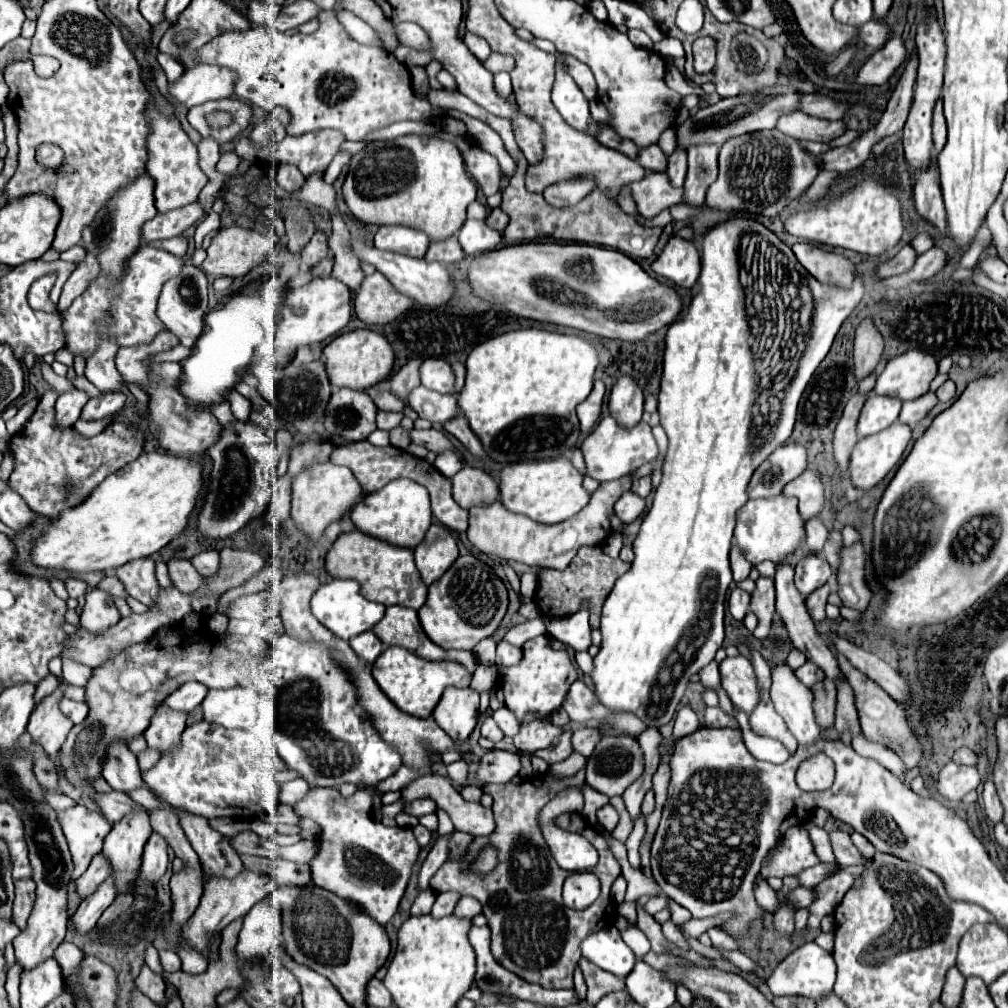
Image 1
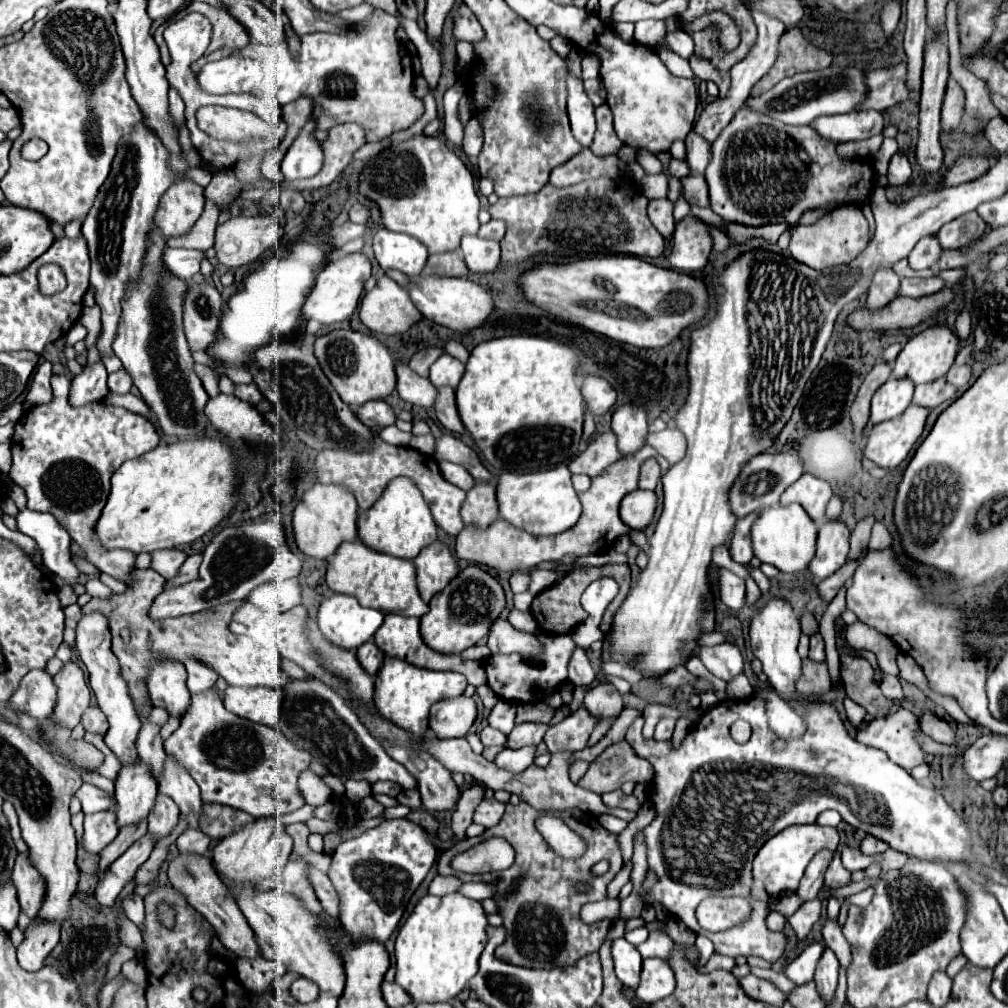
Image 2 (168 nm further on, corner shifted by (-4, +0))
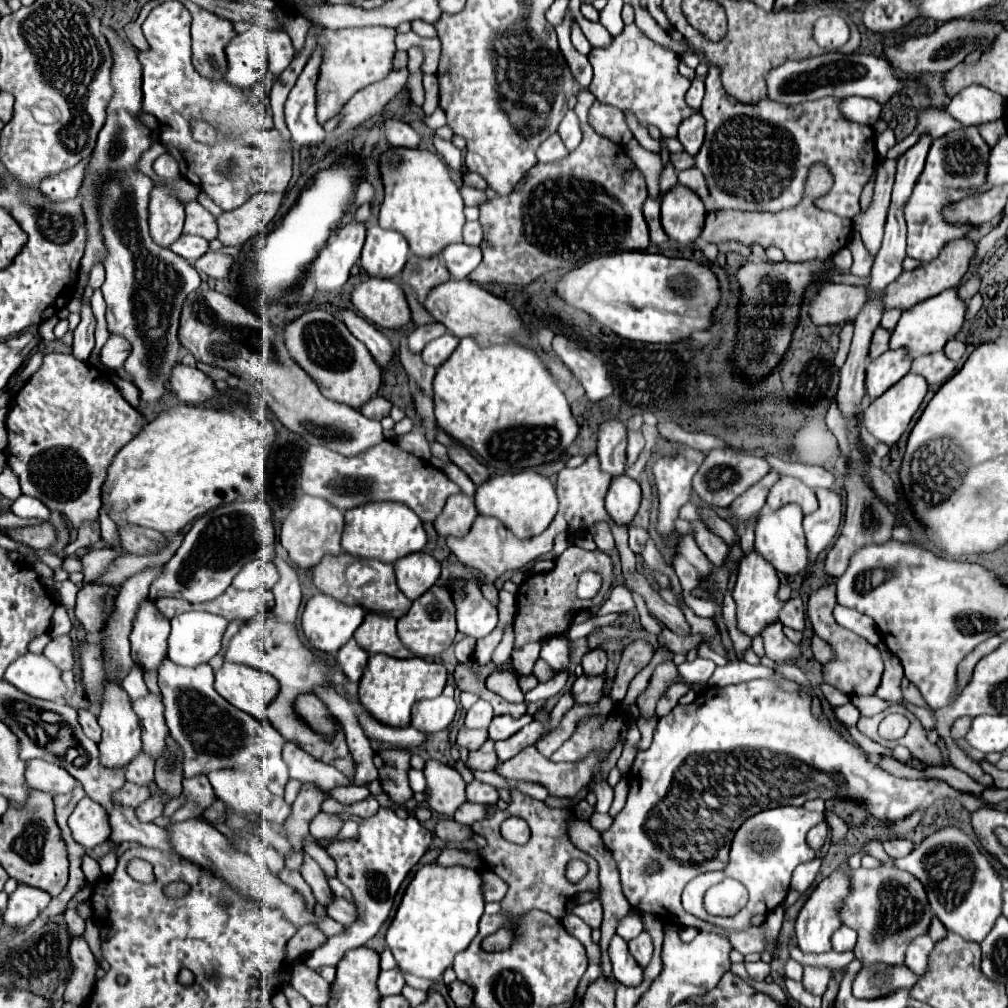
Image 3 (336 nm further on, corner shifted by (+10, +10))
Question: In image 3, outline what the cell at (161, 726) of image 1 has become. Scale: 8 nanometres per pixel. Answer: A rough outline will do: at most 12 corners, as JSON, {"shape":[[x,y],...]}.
{"shape":[[142,600],[130,634],[144,670],[166,658],[170,620],[154,600]]}

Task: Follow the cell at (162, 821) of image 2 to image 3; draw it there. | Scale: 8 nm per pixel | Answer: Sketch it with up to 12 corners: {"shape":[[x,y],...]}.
{"shape":[[144,750],[126,766],[128,782],[154,788],[154,760]]}

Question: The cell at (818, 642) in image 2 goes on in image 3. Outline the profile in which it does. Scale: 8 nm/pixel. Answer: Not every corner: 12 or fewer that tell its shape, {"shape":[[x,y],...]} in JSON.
{"shape":[[800,596],[784,602],[780,622],[804,630],[804,604]]}

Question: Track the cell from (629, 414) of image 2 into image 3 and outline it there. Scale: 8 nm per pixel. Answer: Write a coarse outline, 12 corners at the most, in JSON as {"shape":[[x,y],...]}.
{"shape":[[608,420],[598,432],[598,460],[612,478],[626,470],[626,426]]}

